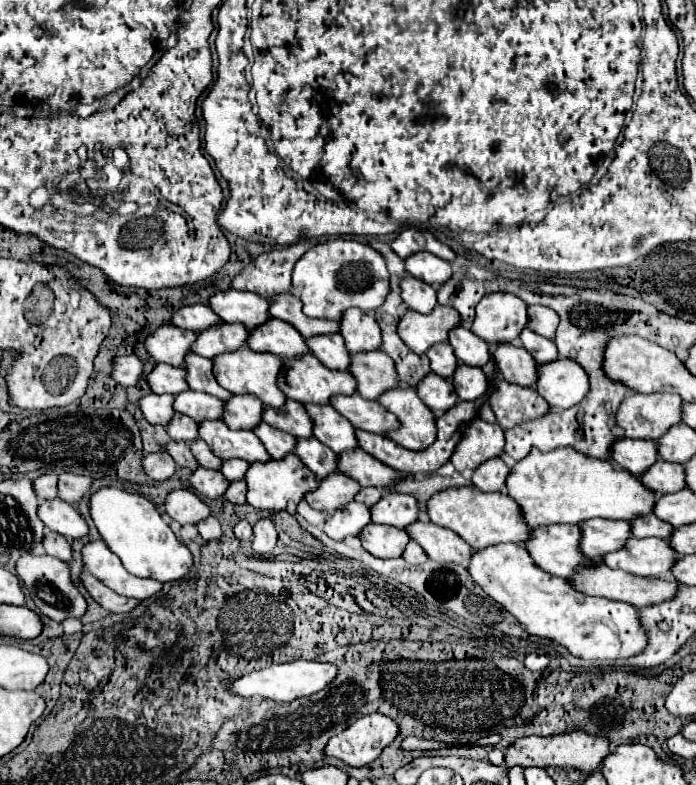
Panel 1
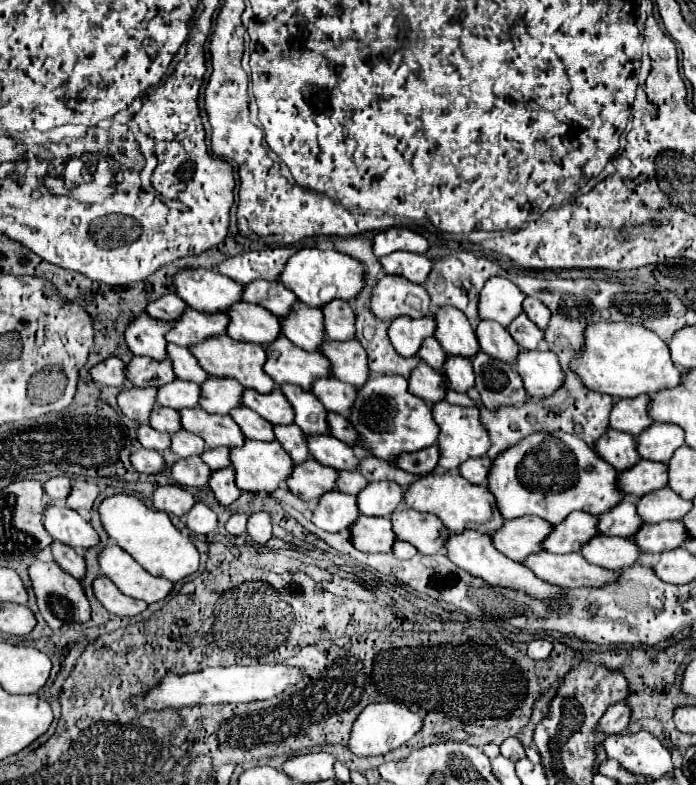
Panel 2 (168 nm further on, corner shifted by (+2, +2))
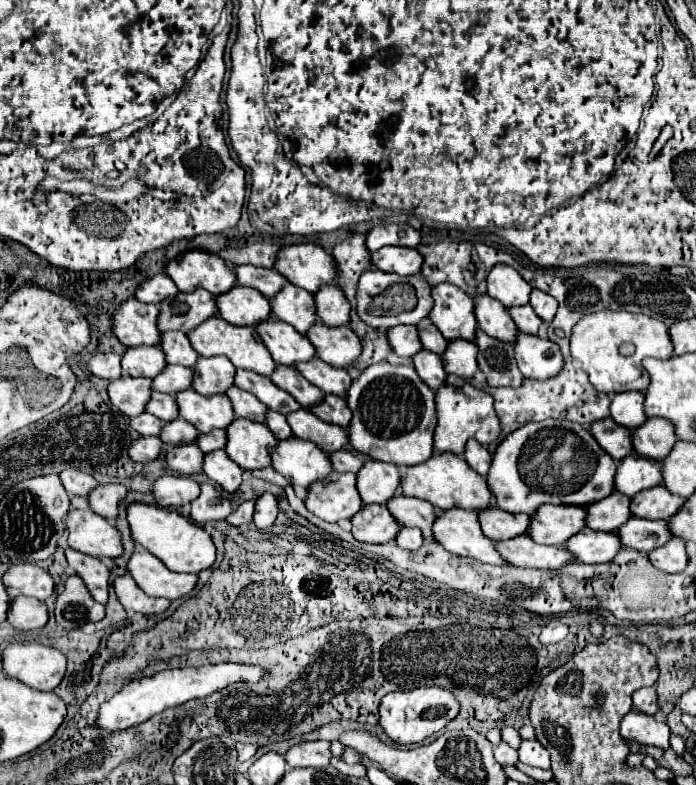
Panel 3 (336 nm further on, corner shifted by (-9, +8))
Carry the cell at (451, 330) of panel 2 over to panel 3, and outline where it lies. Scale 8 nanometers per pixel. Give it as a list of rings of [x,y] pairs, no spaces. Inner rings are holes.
[[[447,282],[433,286],[431,296],[435,300],[429,320],[439,328],[445,340],[465,338],[475,340],[477,320],[473,316],[473,300]]]

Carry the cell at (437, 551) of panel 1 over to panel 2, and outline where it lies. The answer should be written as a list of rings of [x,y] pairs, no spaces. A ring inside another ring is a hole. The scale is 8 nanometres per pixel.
[[[400,508],[390,518],[396,538],[410,542],[422,554],[444,552],[444,538],[448,538],[448,528],[434,514]]]

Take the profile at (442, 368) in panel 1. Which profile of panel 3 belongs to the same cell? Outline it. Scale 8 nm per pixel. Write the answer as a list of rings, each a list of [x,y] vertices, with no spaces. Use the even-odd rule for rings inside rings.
[[[429,318],[421,320],[417,324],[417,330],[419,330],[419,340],[421,340],[425,350],[435,352],[435,354],[443,354],[443,350],[447,348],[447,340],[443,340],[441,332],[431,324]]]

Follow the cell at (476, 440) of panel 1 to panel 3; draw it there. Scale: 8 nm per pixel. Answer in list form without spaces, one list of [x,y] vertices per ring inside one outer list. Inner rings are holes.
[[[465,382],[463,386],[443,384],[435,392],[435,406],[437,406],[437,428],[435,428],[433,448],[437,452],[453,452],[453,454],[461,456],[465,450],[465,442],[469,438],[475,438],[487,446],[501,432],[501,424],[499,424],[499,418],[495,416],[495,408],[493,408],[493,396],[485,390],[471,386],[469,382]]]

